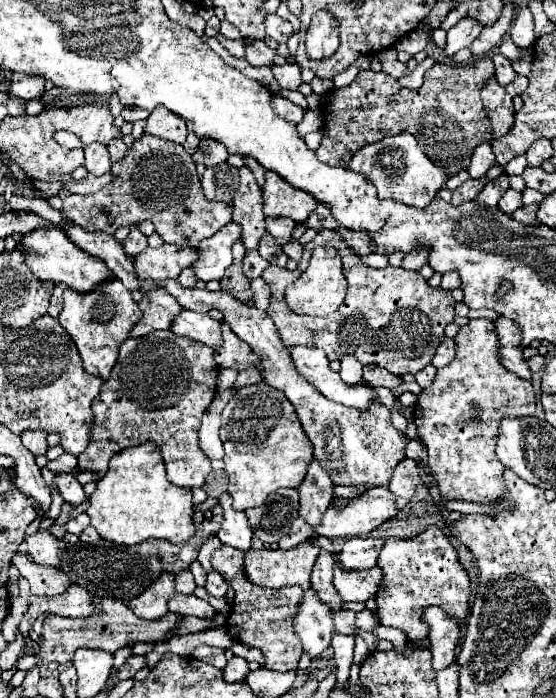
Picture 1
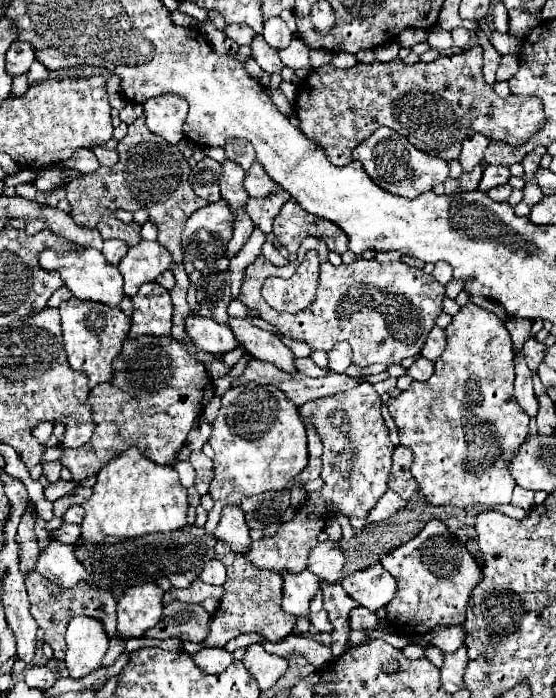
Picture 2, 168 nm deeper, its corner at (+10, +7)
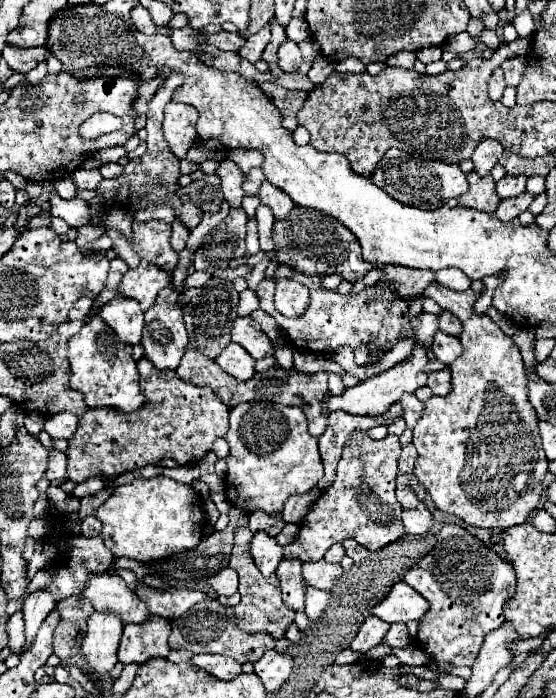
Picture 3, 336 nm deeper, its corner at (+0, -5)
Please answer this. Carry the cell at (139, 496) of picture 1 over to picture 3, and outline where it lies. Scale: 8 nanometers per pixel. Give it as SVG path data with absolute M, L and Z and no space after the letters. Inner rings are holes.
M155 476L155 478L135 478L129 484L117 486L113 494L101 504L97 510L97 518L103 522L101 536L105 540L105 546L113 552L115 558L133 558L141 562L153 562L153 560L165 560L173 554L191 550L199 544L203 530L205 530L205 516L201 510L201 496L187 484L179 484L167 476Z

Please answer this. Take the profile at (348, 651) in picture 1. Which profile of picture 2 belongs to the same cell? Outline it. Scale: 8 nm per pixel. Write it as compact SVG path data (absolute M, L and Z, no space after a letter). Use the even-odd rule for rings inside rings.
M321 592L315 594L315 598L311 600L311 624L315 626L315 630L319 632L331 632L331 620L327 620L327 612L323 608L321 602Z

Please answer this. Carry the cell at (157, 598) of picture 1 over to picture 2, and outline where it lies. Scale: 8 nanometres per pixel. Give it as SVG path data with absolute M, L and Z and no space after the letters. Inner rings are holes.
M147 582L137 590L125 590L117 604L117 634L129 640L153 628L163 612L163 594L155 582Z

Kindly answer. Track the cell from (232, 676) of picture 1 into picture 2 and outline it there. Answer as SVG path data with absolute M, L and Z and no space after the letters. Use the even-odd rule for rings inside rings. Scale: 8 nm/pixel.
M201 648L201 652L197 652L197 656L193 656L193 660L205 672L221 674L233 662L233 654L229 654L225 648Z

